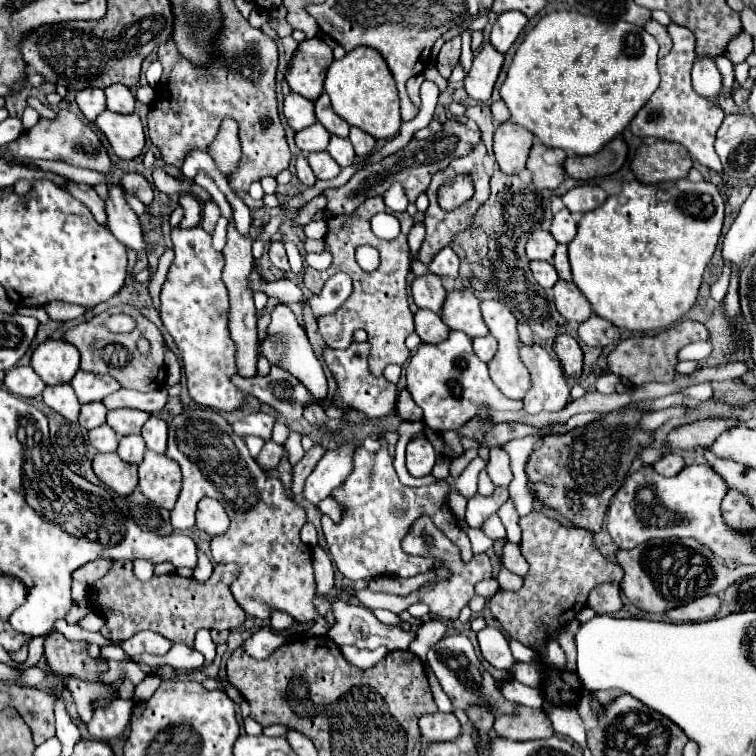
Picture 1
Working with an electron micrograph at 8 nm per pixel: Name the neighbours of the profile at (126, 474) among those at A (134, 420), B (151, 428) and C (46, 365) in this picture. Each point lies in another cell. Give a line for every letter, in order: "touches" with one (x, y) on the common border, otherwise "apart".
A: apart
B: apart
C: apart

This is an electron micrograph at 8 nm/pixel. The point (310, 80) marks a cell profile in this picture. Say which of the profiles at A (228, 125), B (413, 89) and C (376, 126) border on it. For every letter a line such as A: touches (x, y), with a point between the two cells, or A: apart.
A: apart
B: apart
C: touches (325, 75)

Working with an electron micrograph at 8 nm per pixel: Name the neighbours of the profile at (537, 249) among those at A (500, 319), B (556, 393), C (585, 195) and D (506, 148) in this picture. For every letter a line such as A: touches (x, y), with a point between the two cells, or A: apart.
A: apart
B: apart
C: apart
D: apart

